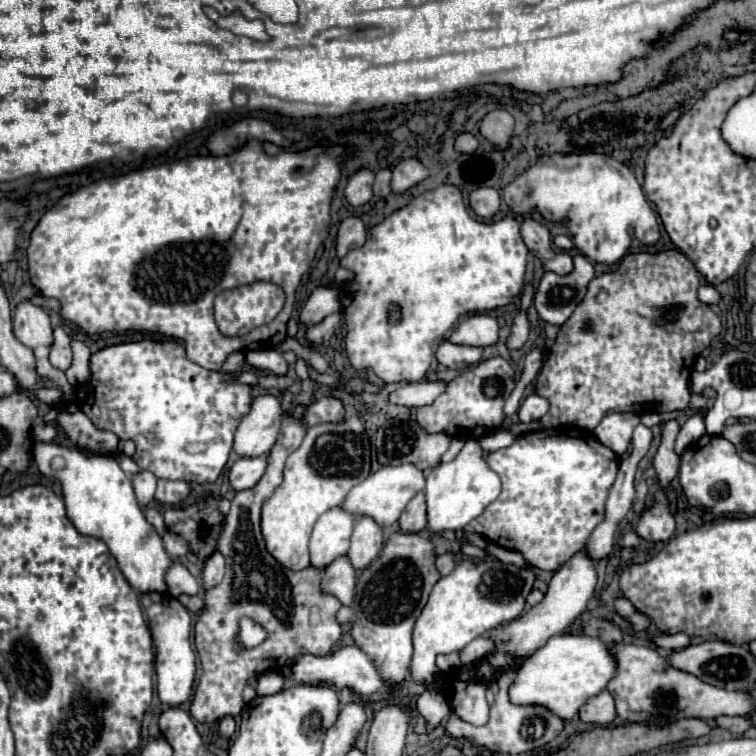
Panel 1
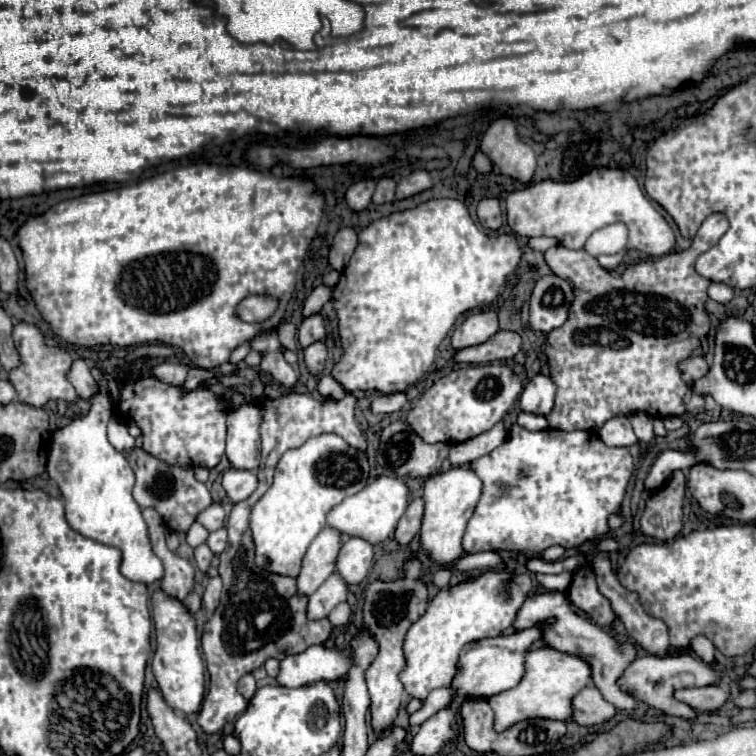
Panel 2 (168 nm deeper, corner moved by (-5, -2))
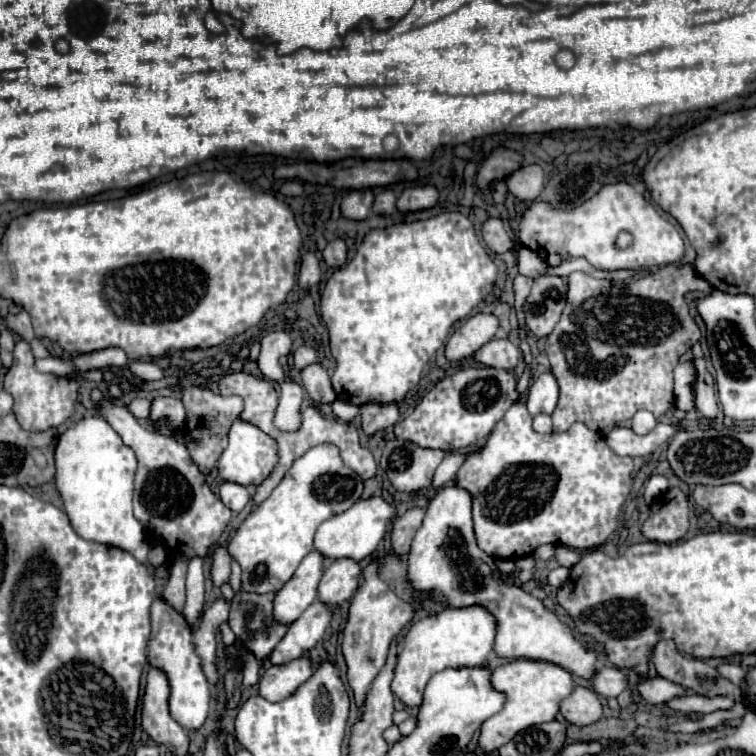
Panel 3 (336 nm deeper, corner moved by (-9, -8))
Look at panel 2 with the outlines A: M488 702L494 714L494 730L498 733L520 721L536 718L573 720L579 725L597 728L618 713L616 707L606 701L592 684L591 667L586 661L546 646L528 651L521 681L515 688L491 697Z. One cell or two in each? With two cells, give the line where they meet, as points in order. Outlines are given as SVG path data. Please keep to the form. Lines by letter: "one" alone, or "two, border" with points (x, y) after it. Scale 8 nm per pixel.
A: two, border (591, 684), (586, 685), (570, 701), (570, 717), (572, 719)

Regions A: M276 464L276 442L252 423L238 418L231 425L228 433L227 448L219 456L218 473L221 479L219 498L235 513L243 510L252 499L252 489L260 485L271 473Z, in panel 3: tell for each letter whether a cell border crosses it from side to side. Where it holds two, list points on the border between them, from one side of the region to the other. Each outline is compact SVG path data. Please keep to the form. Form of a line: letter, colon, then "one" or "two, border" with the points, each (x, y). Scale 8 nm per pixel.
A: two, border (221, 481), (228, 480), (251, 487)

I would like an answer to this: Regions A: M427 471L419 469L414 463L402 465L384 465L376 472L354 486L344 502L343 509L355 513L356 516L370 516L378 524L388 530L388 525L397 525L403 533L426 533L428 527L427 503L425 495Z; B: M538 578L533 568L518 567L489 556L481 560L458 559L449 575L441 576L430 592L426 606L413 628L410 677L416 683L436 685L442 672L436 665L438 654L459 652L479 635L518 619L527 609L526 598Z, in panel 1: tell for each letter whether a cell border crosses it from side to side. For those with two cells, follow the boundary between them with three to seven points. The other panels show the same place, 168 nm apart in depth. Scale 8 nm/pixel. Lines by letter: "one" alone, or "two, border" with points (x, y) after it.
A: two, border (423, 491), (419, 491), (405, 505), (396, 524)
B: one

